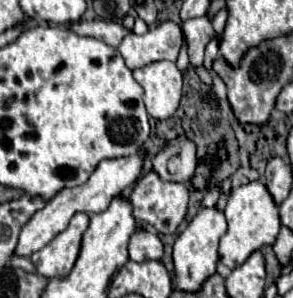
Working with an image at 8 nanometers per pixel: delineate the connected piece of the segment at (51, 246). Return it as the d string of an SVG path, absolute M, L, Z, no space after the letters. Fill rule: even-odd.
M75 213L65 231L61 231L53 241L49 241L41 251L33 253L31 261L37 273L47 279L69 275L79 257L81 237L87 225L89 217L85 213Z

